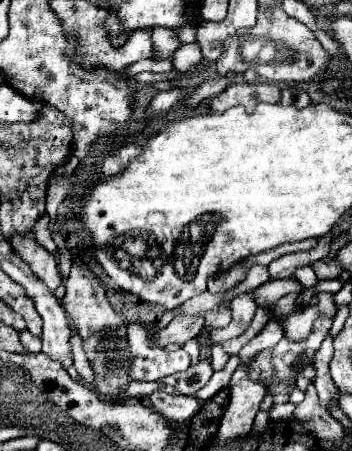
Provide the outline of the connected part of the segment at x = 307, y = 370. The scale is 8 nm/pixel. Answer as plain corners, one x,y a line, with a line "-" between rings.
310,365
302,367
302,369
298,371
298,377
296,377
296,385
298,385
298,389
300,389
300,391
306,391
308,385
314,381
314,377
316,377
316,373
314,373
314,369
312,369

